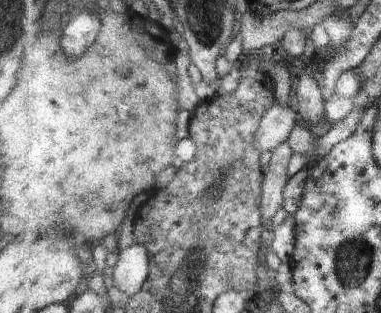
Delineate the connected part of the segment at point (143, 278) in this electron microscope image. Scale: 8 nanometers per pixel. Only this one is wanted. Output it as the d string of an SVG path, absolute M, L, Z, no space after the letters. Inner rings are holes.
M133 244L119 253L120 258L114 268L115 286L131 297L142 291L150 277L152 260L155 258L151 250L146 245Z

